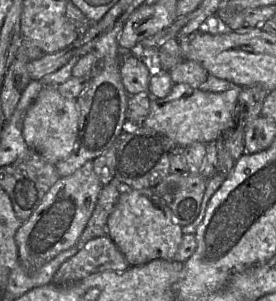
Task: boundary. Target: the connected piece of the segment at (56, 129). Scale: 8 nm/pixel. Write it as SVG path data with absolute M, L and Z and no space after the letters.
M43 86L24 118L23 136L28 148L55 165L73 151L78 137L78 121L77 99L62 96L57 86Z

